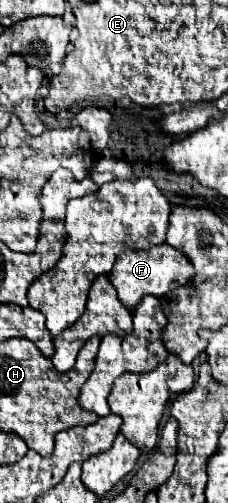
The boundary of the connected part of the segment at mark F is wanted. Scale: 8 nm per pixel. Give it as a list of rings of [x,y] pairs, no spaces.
[[[157,244],[157,246],[149,246],[147,250],[119,252],[109,278],[119,294],[119,300],[127,308],[135,308],[145,294],[153,294],[161,298],[163,294],[171,292],[173,288],[191,284],[191,274],[195,274],[195,268],[181,250],[175,250],[173,246],[167,246],[167,244]]]

